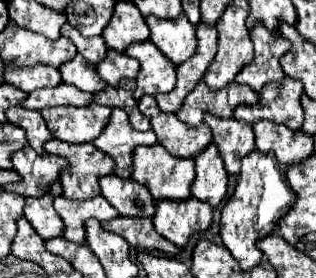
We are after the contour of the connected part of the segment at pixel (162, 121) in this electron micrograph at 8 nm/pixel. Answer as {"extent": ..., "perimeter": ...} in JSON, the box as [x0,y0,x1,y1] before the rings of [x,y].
{"extent":[137,95,211,157],"perimeter":[[[143,95],[137,101],[139,111],[151,121],[151,127],[169,153],[175,157],[193,157],[211,143],[211,129],[205,123],[191,127],[175,117],[175,113],[163,113],[151,95]]]}

